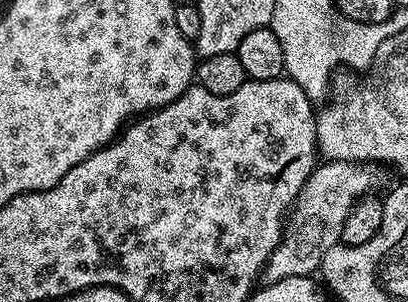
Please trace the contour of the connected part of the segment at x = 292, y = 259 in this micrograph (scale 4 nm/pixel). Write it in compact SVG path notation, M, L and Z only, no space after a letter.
M322 161L299 192L287 222L287 233L264 268L264 281L271 283L291 276L304 278L316 275L323 256L327 256L327 248L341 242L343 224L347 224L347 216L353 205L357 199L366 197L372 191L369 189L377 182L376 172L372 165L364 162Z

